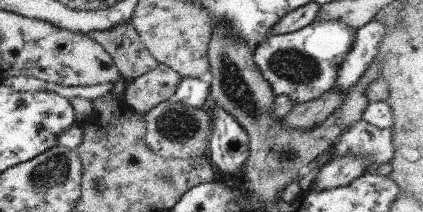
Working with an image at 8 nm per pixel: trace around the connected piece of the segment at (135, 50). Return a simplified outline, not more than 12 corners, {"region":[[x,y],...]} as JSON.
{"region":[[129,22],[87,35],[125,82],[158,63]]}

